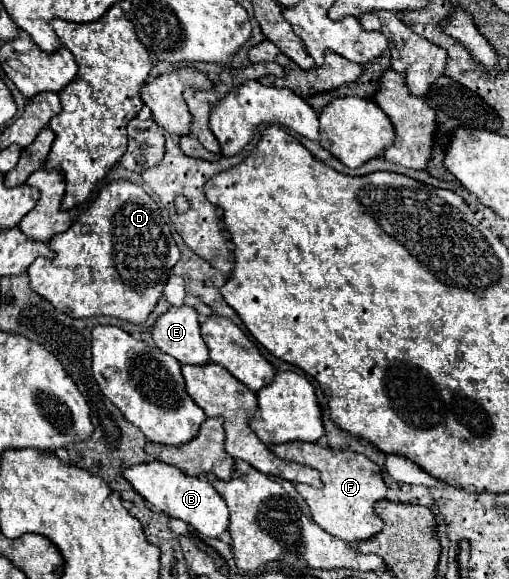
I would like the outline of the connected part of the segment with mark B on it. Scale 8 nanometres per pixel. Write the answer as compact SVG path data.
M158 460L134 464L122 472L122 476L132 484L132 488L146 498L152 506L170 518L180 518L204 536L218 538L228 528L228 506L220 494L206 482L206 478L192 478L182 474L176 466L162 464Z

